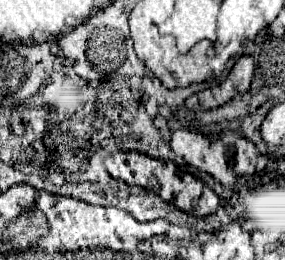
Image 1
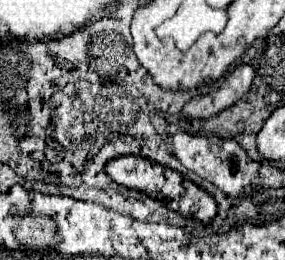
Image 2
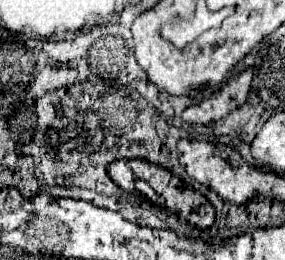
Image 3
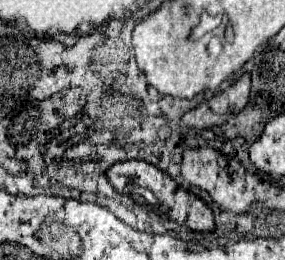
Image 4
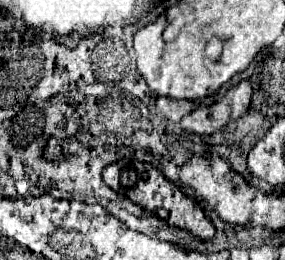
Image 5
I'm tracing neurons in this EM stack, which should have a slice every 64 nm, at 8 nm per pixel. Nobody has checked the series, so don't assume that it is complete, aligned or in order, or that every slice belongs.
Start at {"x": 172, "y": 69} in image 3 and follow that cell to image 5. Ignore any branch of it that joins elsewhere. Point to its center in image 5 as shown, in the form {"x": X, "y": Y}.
{"x": 246, "y": 18}

